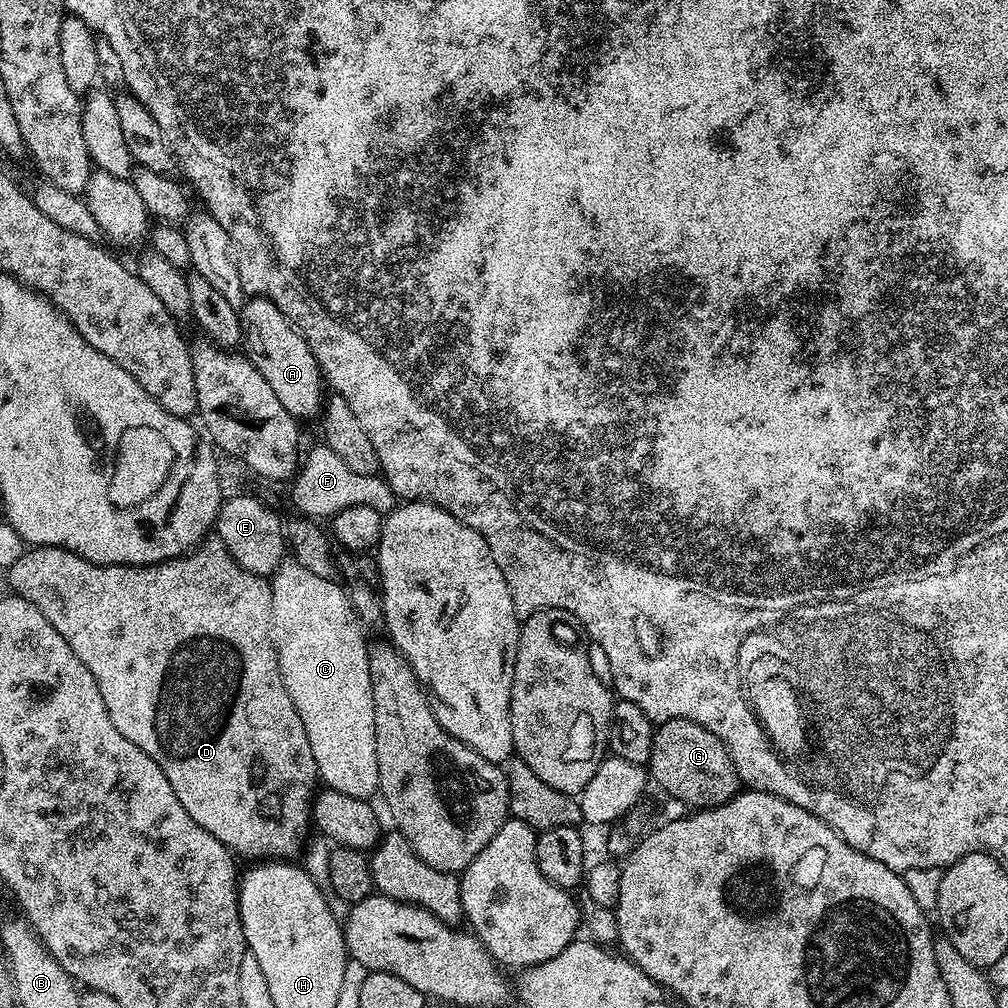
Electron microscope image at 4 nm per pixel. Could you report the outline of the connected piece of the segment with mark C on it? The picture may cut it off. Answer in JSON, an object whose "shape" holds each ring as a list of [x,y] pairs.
{"shape":[[[295,558],[285,559],[284,563],[272,573],[272,641],[276,644],[278,666],[282,674],[282,682],[290,694],[290,702],[294,702],[294,710],[298,710],[298,718],[302,718],[302,726],[306,726],[306,738],[310,741],[310,751],[314,754],[314,762],[318,766],[318,774],[325,789],[350,794],[354,798],[368,800],[377,795],[380,783],[378,782],[378,750],[374,750],[374,694],[370,682],[370,662],[368,661],[369,641],[364,641],[366,629],[360,624],[354,609],[351,606],[349,593],[339,588],[336,580],[318,578],[311,570],[306,570]]]}

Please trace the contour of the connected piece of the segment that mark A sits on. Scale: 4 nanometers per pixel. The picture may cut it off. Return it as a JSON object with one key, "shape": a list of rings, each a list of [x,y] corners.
{"shape":[[[253,296],[239,309],[240,325],[244,331],[242,341],[243,351],[248,361],[266,378],[270,390],[278,397],[278,402],[286,406],[286,410],[297,421],[305,422],[311,416],[319,417],[322,405],[326,399],[326,381],[320,375],[320,367],[310,350],[310,346],[304,341],[303,336],[296,331],[296,325],[291,324],[264,296]]]}

